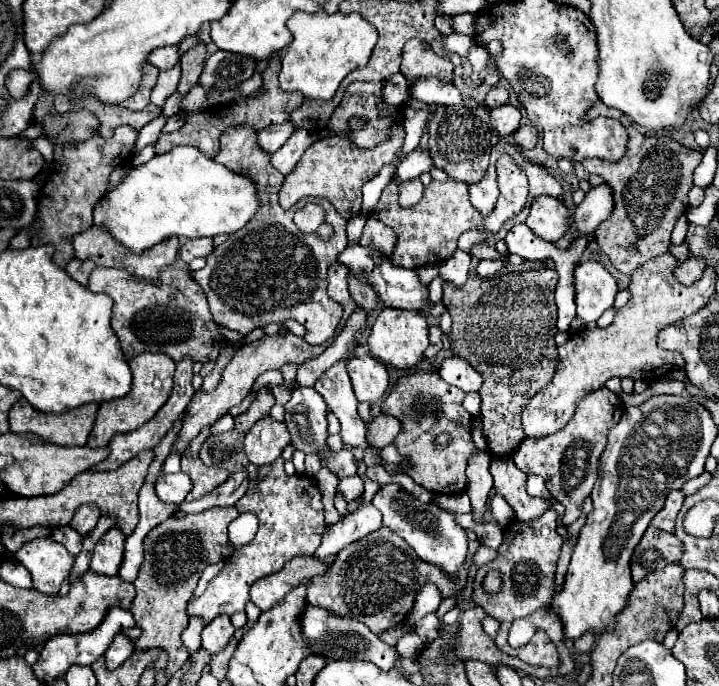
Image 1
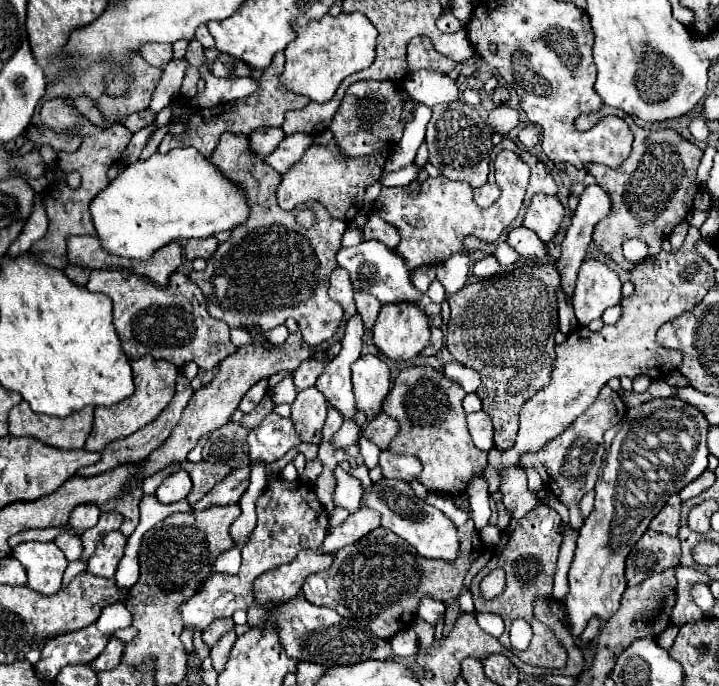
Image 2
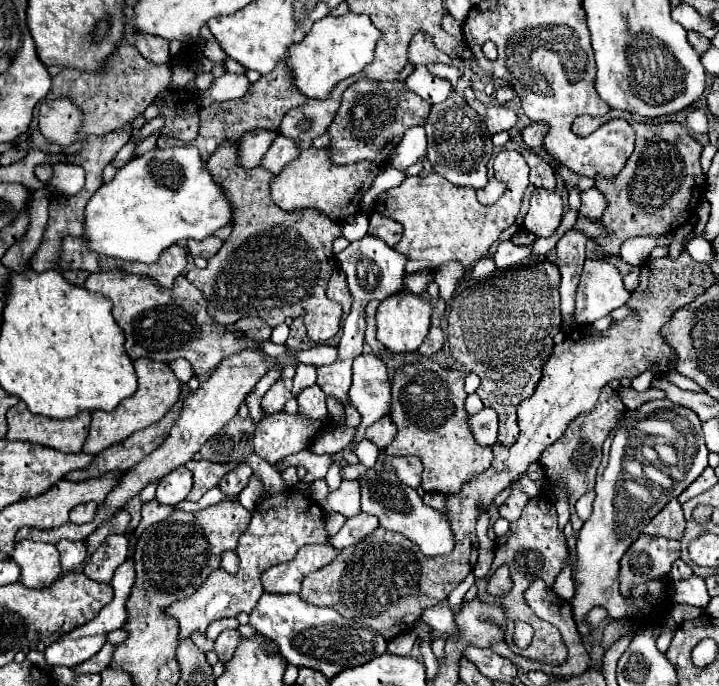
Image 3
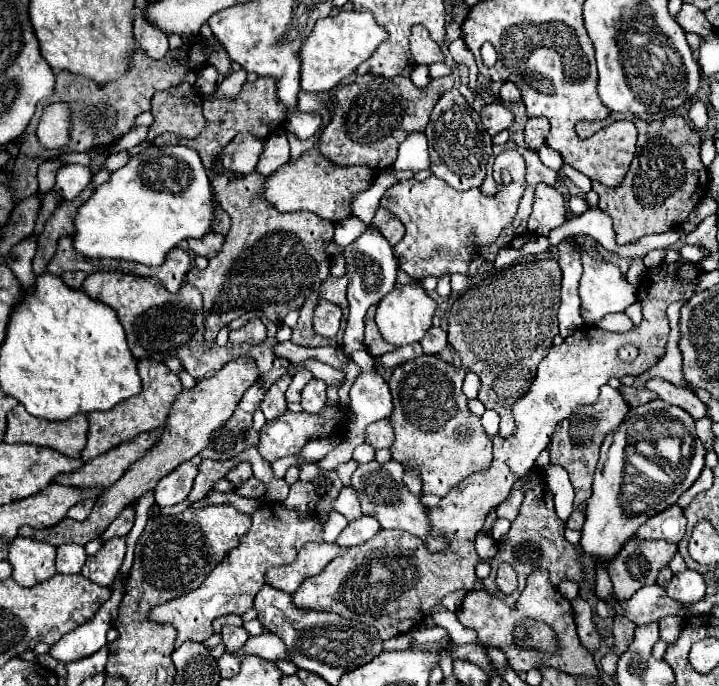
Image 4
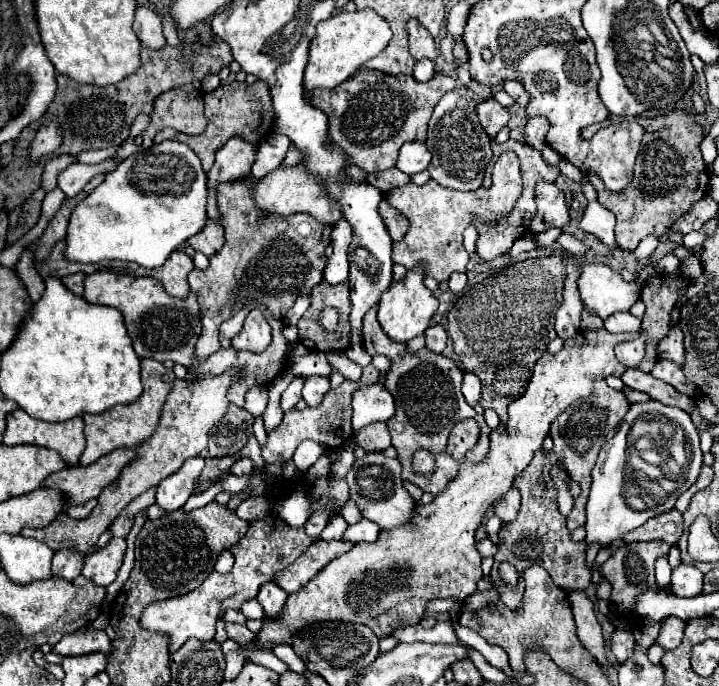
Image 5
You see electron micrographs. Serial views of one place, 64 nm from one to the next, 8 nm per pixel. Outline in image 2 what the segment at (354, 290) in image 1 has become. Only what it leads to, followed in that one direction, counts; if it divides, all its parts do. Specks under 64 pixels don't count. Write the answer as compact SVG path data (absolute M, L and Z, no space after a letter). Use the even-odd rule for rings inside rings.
M354 292L354 300L356 300L356 308L364 320L366 330L372 330L376 316L378 316L378 310L382 306L380 300L376 300L372 294L366 294L366 292Z

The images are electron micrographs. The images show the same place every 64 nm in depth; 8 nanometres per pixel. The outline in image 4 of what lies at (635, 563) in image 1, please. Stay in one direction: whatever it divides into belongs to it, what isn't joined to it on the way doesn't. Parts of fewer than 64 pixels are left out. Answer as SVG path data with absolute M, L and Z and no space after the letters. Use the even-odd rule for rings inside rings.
M628 540L624 548L612 558L612 564L606 566L608 576L614 584L614 598L616 600L628 600L634 592L638 592L646 584L656 584L656 574L662 566L666 566L672 558L672 554L678 550L676 544L670 544L666 540Z

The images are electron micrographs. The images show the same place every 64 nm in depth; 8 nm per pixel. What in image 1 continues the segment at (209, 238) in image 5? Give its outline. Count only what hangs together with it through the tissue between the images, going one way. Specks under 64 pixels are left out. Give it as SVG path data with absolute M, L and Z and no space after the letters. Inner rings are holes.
M196 238L196 240L186 240L180 248L180 258L188 264L194 258L206 258L214 248L214 240L208 238Z

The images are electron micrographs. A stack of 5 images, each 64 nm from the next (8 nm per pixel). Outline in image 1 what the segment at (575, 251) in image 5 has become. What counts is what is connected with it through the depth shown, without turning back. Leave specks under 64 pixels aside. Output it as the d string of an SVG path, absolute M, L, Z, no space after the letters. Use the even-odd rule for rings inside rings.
M588 260L574 270L576 308L584 324L596 322L604 310L614 306L618 294L616 278L596 260Z

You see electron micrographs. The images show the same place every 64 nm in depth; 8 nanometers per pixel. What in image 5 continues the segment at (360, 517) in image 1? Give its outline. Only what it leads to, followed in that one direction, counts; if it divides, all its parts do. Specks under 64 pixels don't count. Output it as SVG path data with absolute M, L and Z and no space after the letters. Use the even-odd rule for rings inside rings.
M362 518L358 524L348 526L348 530L344 532L344 540L350 540L354 544L360 544L360 542L376 542L378 532L380 532L380 528L376 528L374 522Z

